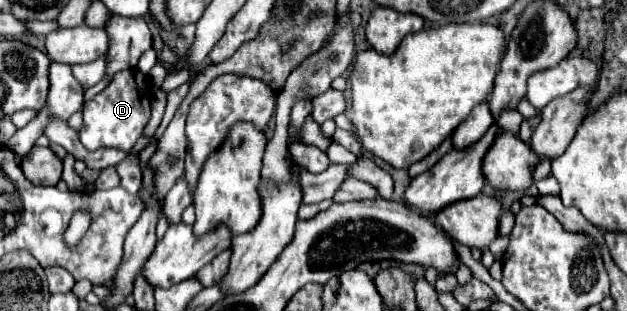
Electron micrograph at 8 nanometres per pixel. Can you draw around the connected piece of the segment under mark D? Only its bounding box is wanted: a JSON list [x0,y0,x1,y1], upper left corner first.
[80,68,150,152]

